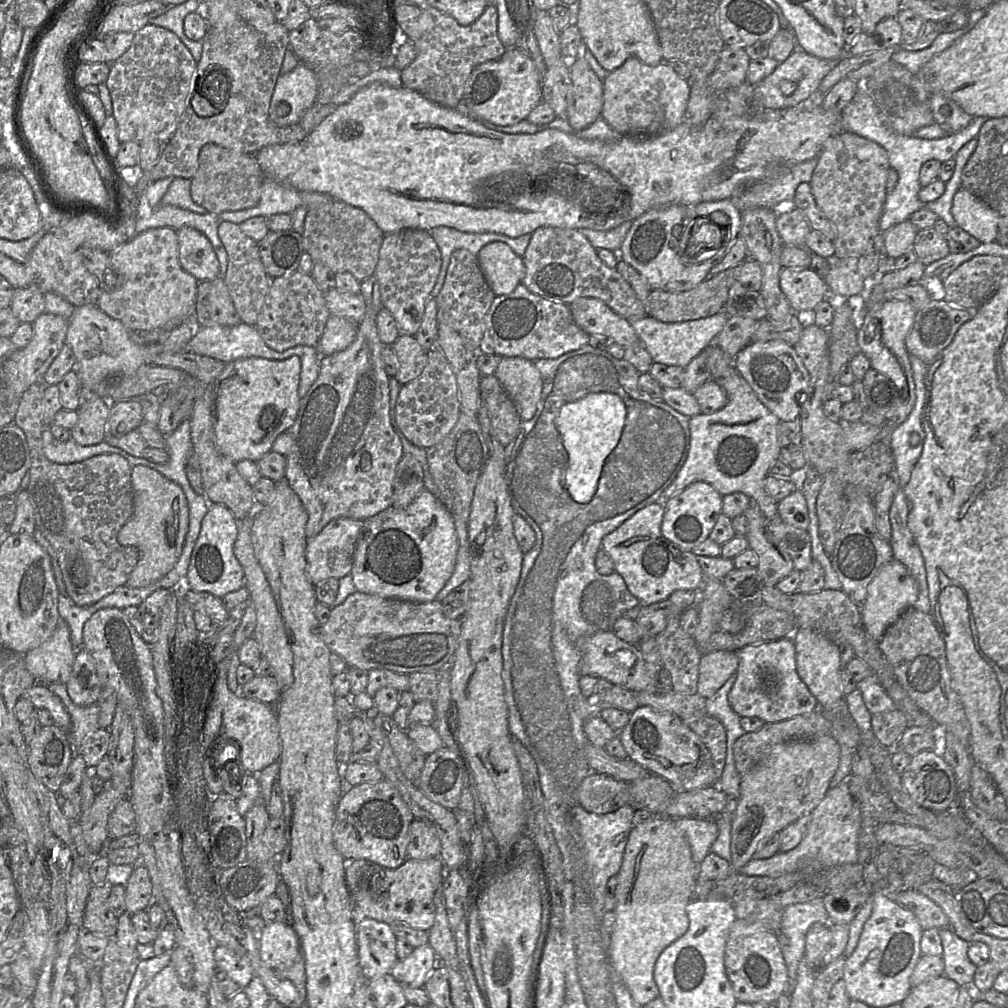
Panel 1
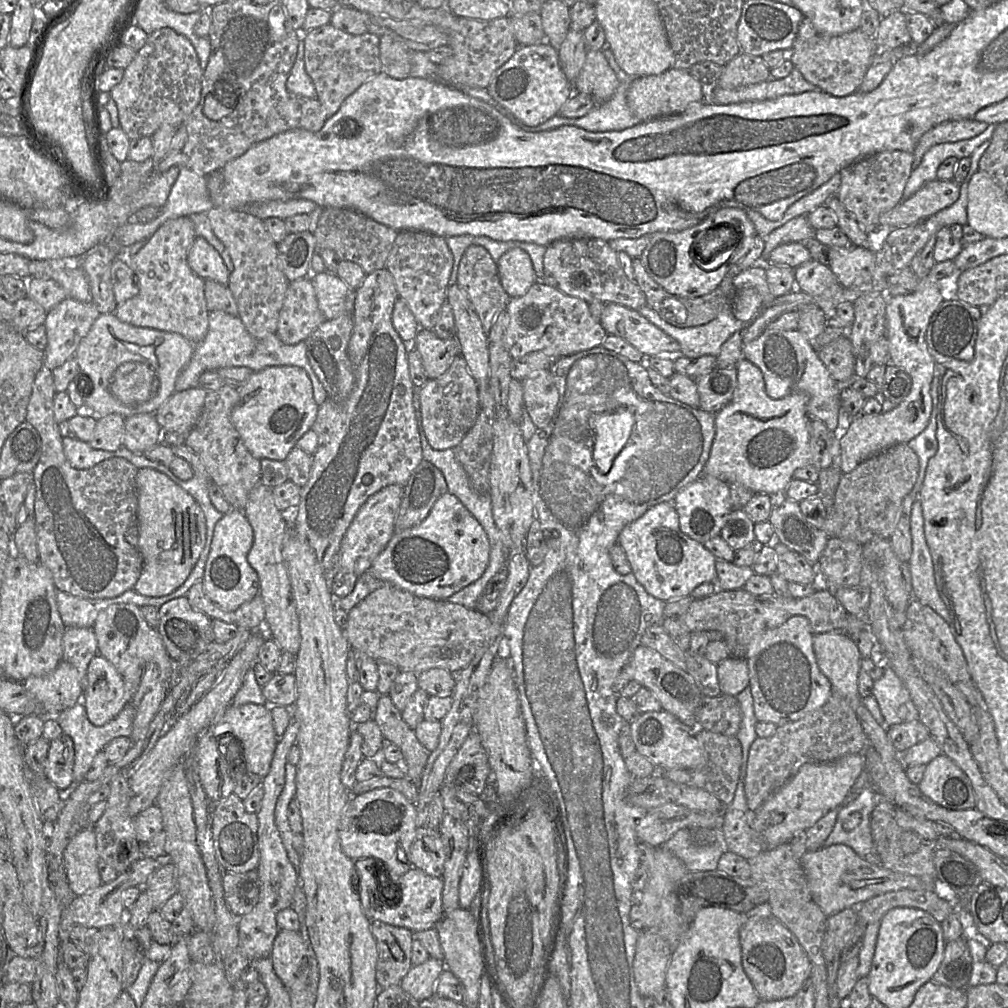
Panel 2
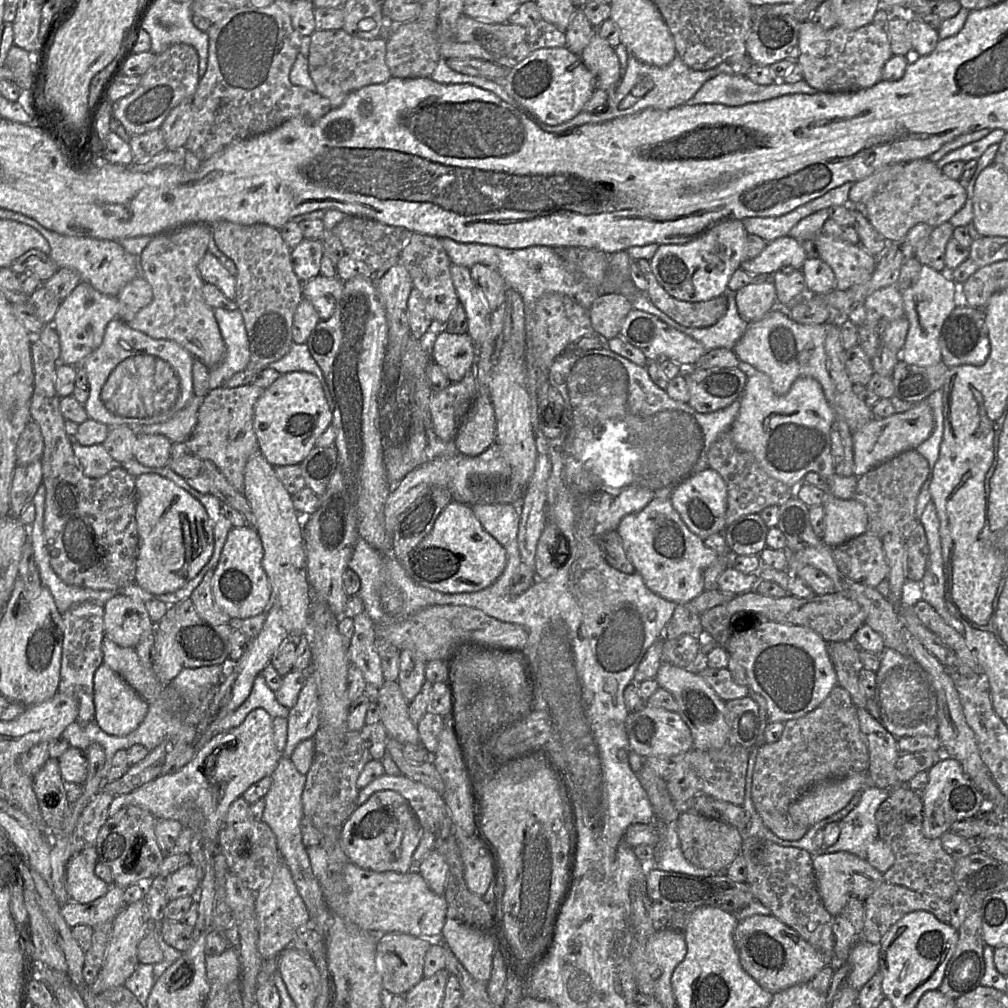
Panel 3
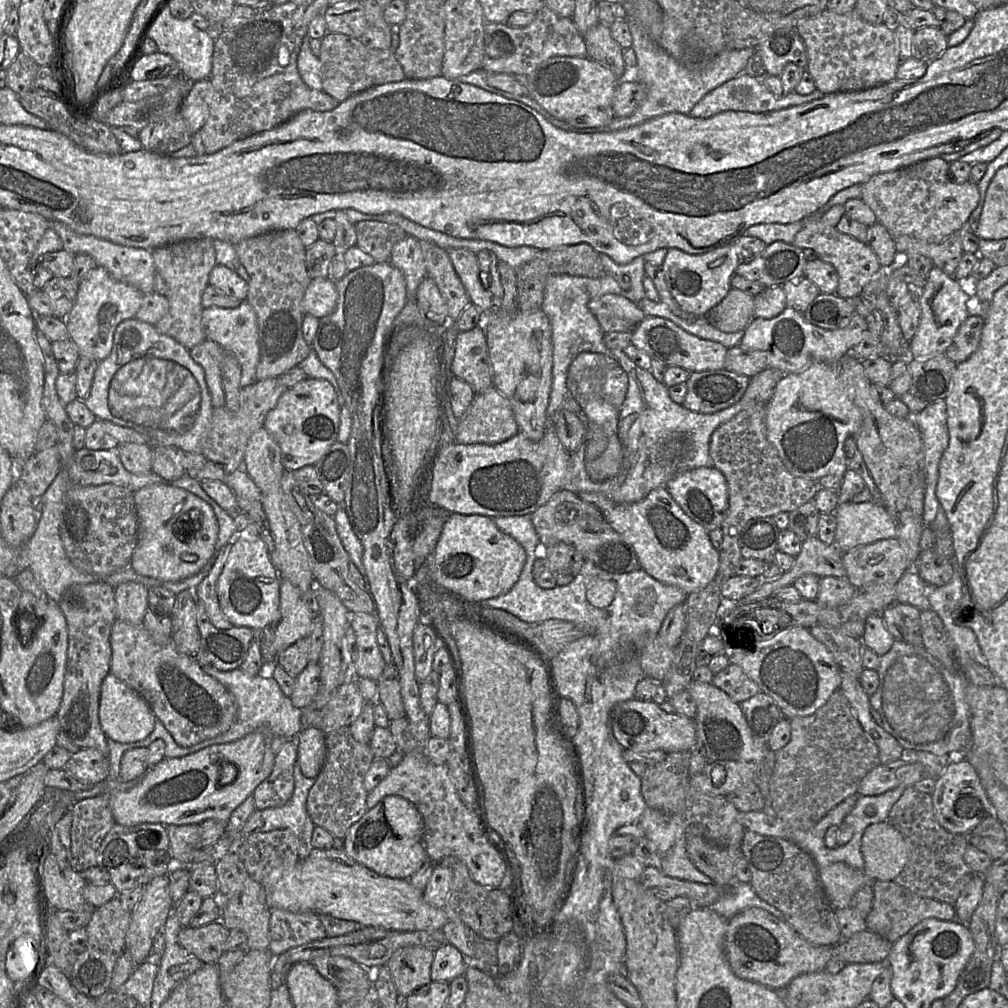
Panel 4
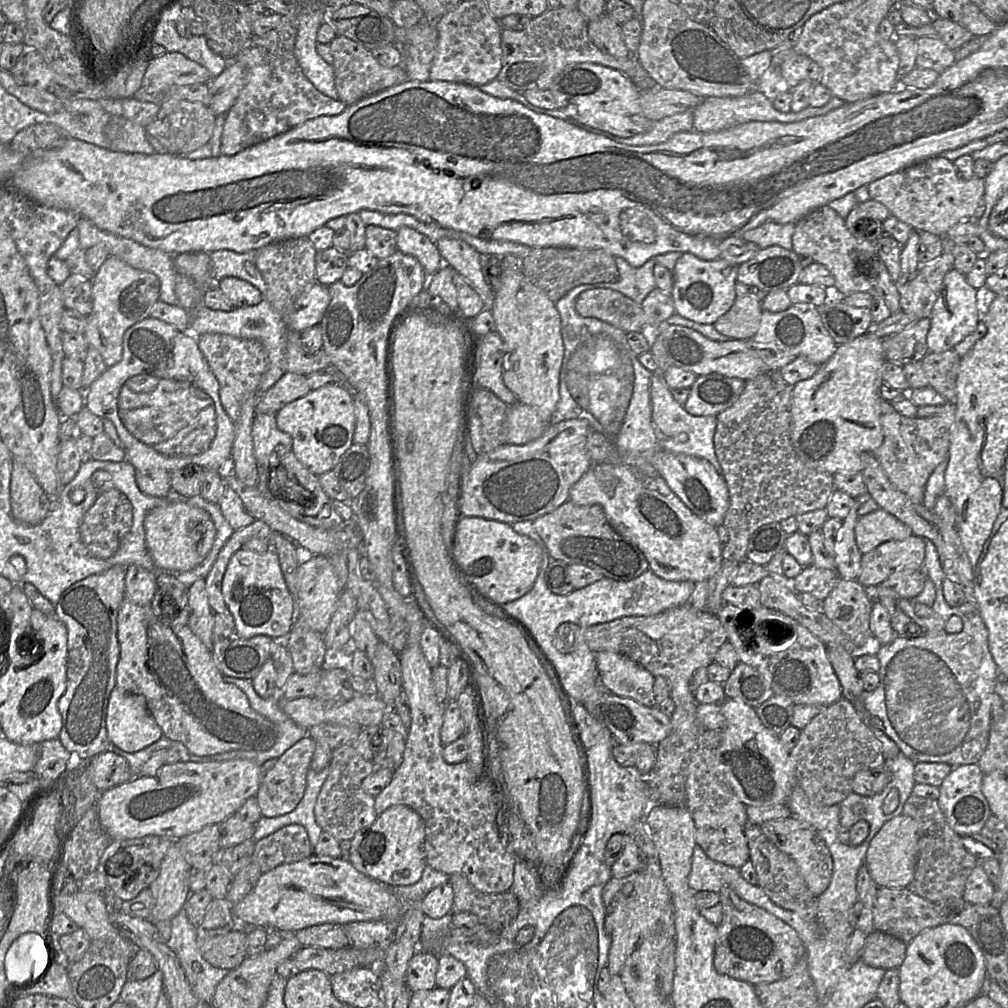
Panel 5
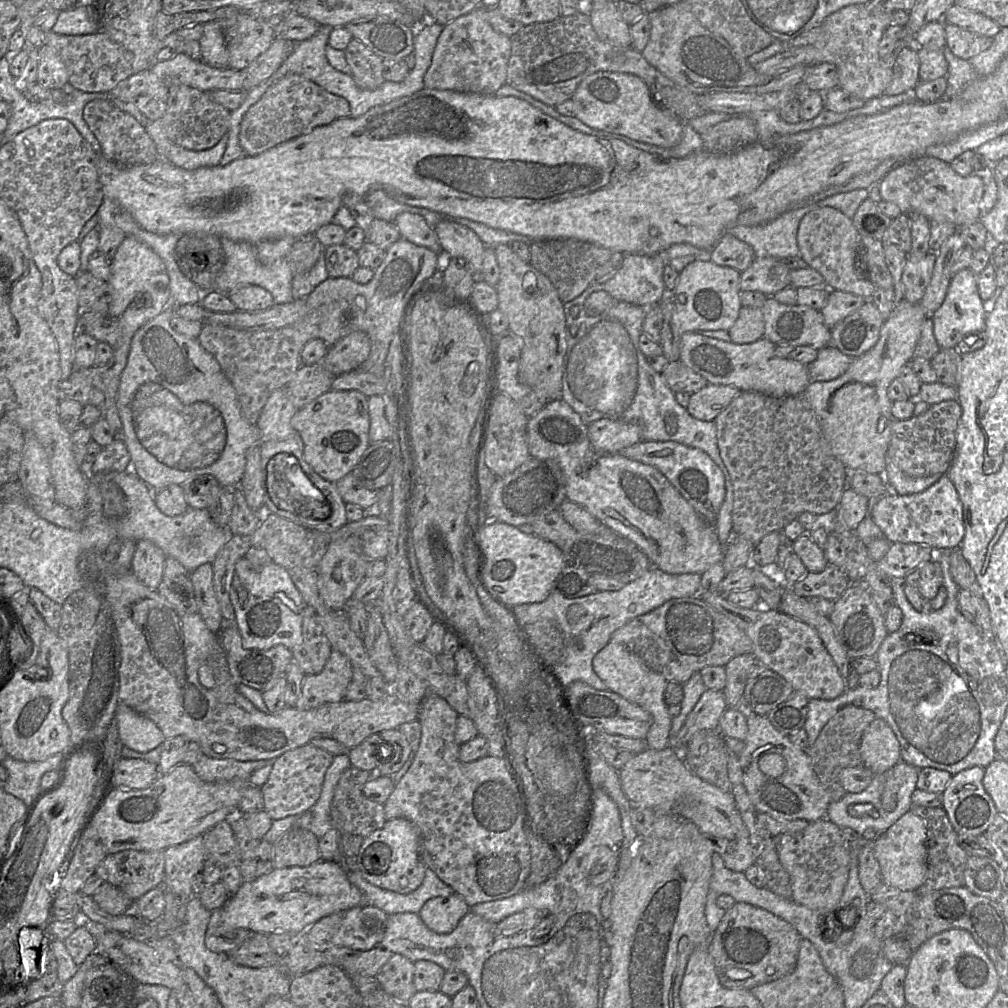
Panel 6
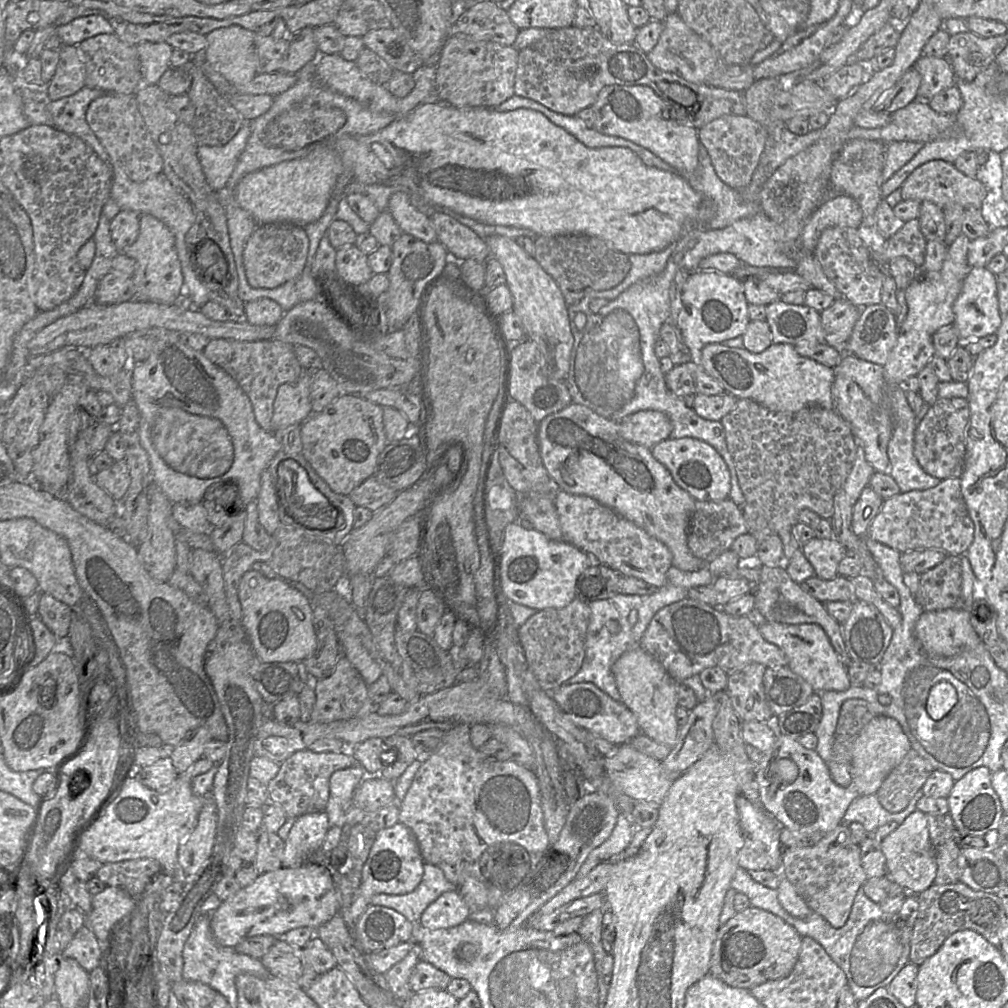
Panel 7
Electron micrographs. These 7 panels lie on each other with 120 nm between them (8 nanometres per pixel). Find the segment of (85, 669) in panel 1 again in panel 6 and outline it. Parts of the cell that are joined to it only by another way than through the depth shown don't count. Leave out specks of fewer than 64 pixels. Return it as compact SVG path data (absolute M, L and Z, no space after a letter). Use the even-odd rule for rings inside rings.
M119 701L114 721L123 746L140 753L147 753L165 741L160 728L149 718L139 714Z

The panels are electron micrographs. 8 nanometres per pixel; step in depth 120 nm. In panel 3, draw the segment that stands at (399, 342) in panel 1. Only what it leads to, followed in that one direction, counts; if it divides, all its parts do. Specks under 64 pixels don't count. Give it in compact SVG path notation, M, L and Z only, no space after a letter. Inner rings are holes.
M441 331L433 344L430 357L447 374L451 382L457 382L474 369L478 350L468 333L452 334Z

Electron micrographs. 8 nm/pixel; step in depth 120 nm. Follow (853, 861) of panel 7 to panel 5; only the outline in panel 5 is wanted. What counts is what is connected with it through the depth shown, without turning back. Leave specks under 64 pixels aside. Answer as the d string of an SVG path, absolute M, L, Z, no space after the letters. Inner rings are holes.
M789 816L768 820L759 825L765 836L797 864L809 890L820 896L829 886L833 873L833 860L825 841L811 824Z

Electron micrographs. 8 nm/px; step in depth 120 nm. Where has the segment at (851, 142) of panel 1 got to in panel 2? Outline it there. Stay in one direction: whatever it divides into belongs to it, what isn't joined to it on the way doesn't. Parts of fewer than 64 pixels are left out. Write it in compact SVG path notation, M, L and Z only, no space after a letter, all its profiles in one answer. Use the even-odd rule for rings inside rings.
M887 150L862 158L839 172L841 183L835 196L855 217L871 242L881 236L880 216L901 201L905 184L913 170L912 163L912 153Z

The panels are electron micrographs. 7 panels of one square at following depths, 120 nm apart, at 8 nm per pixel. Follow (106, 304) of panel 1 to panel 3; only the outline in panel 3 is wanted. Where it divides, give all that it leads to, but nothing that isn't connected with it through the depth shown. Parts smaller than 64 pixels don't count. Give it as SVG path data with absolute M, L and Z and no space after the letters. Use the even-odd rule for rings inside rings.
M188 223L153 236L138 256L139 275L150 284L153 300L127 322L129 327L154 339L178 343L208 368L216 367L226 355L226 345L213 308L204 299L204 281L197 270L199 261L208 251L211 234L212 229L208 224Z

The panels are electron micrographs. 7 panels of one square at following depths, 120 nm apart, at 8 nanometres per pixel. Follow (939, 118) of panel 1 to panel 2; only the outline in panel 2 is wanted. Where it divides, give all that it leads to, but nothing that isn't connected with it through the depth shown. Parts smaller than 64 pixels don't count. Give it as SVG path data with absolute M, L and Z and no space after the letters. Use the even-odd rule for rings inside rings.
M975 120L945 121L935 125L925 132L918 141L914 150L913 169L920 164L924 154L932 146L973 138L984 132L988 125Z

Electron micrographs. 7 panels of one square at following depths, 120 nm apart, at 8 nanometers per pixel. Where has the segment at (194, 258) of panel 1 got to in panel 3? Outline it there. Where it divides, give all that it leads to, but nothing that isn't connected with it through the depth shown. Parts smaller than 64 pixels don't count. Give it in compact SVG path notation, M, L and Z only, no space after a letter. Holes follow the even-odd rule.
M207 251L204 254L197 265L197 270L204 283L215 285L227 298L235 300L236 278L212 253Z

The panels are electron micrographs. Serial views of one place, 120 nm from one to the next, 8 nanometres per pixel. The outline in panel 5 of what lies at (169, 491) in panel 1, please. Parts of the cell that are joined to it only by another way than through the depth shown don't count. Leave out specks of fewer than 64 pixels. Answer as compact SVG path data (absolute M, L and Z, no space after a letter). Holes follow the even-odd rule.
M171 502L152 509L144 522L145 542L157 570L189 571L209 554L216 534L210 514L195 505Z

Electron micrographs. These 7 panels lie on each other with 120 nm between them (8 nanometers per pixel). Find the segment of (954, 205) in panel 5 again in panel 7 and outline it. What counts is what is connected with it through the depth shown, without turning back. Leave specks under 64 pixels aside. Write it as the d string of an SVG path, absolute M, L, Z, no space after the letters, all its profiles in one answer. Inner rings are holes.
M940 159L925 162L915 168L900 187L903 200L931 201L941 208L951 204L980 208L988 192L986 186L976 177L968 176L956 168L954 163Z

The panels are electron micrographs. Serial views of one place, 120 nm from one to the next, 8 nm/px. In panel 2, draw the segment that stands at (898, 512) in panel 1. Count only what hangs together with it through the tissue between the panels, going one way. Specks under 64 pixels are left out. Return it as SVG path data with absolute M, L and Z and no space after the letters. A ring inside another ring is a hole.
M920 500L912 504L910 515L912 553L908 561L913 598L932 608L947 623L950 612L936 586L932 557L924 534L924 518Z

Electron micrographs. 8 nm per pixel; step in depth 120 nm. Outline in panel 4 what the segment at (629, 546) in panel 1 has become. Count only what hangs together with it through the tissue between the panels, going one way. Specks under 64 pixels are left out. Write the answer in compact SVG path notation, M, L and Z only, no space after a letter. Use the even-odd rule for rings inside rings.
M666 488L653 489L643 500L635 503L616 503L598 492L579 492L585 502L595 505L610 526L634 548L641 569L666 585L680 588L688 594L699 591L714 580L720 564L717 551L709 538L709 532L681 509Z

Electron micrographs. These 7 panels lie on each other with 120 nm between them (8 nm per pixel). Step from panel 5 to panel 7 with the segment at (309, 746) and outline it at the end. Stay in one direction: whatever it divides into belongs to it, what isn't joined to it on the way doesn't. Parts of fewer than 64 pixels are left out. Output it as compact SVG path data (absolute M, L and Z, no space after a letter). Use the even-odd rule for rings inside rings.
M304 749L293 753L280 764L280 769L268 785L269 802L280 805L288 818L324 812L329 799L331 775L340 769L360 766L350 749L341 753L315 753Z

